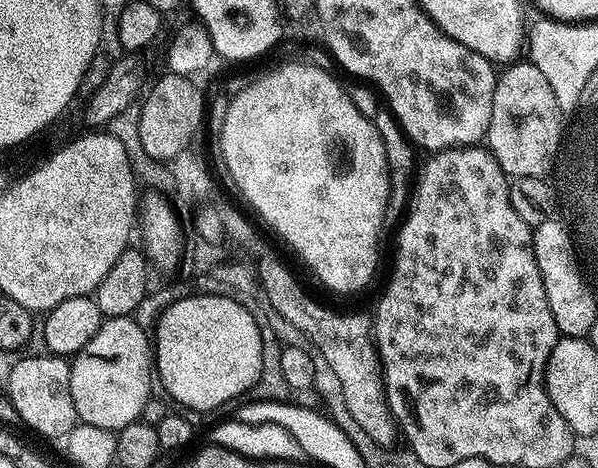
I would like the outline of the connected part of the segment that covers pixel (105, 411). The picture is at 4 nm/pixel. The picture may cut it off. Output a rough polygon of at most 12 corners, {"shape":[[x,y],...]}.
{"shape":[[105,318],[71,360],[79,422],[118,432],[153,394],[150,335]]}

